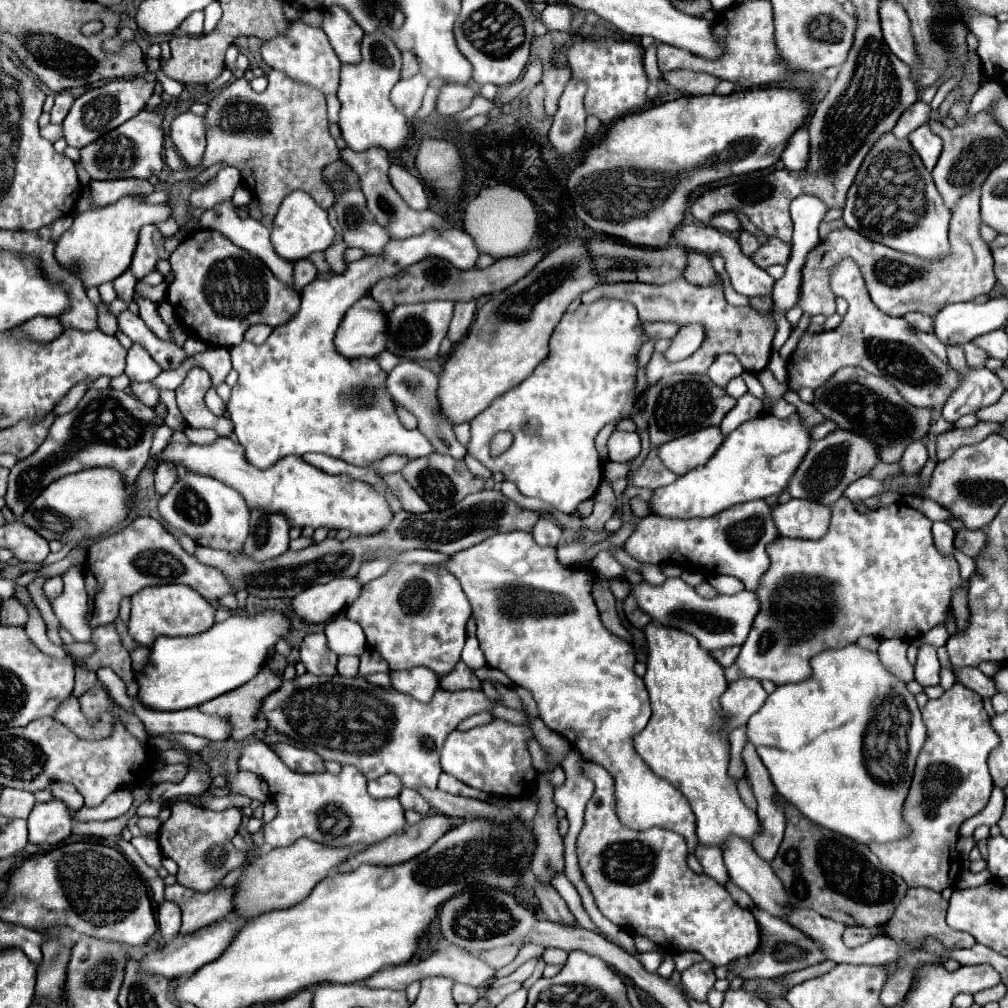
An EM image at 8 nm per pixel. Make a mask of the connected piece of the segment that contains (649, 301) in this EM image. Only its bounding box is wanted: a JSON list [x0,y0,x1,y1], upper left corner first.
[580,278,774,374]

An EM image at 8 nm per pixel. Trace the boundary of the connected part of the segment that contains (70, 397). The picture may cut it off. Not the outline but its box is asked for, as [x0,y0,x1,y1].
[54,380,92,416]

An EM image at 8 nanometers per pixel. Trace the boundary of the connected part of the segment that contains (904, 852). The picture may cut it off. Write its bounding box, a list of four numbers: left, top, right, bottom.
[868,684,998,892]

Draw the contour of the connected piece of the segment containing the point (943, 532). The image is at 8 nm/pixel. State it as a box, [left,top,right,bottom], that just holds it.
[932,522,954,556]

